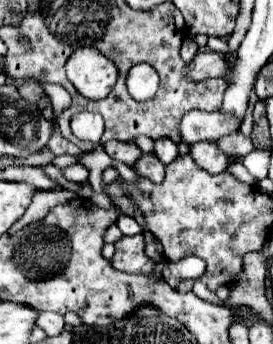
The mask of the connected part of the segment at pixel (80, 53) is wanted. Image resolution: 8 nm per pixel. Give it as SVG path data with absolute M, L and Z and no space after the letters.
M81 46L67 60L67 78L89 100L103 100L117 80L117 68L97 48Z

